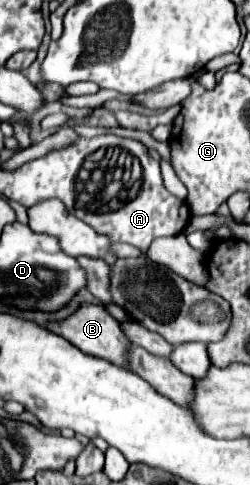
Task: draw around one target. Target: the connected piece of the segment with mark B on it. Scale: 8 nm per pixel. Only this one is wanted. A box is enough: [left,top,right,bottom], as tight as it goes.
[45,302,131,368]

